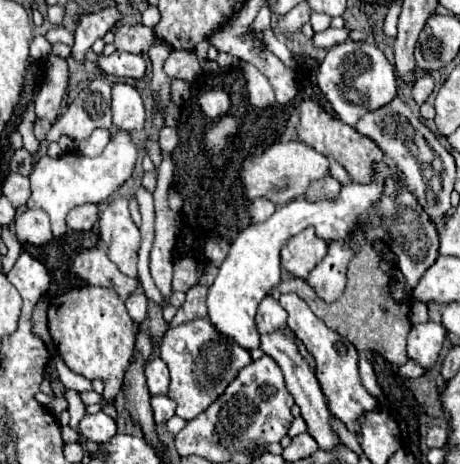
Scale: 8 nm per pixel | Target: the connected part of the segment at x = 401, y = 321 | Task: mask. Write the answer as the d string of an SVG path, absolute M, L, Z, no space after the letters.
M373 246L361 248L361 252L357 252L349 264L345 294L333 304L327 304L321 298L317 298L317 294L305 284L305 280L295 280L295 278L283 280L279 284L279 290L281 290L281 294L293 292L301 300L305 300L319 320L323 320L331 330L335 330L337 334L347 338L359 352L367 352L367 350L379 352L387 362L401 366L407 362L405 338L411 330L411 322L407 318L409 302L407 304L397 302L397 300L389 298L387 294L383 294L383 286L389 282L389 278L387 278L387 274L383 278L383 270L379 268L381 260L383 260L381 254L377 254L377 250L373 250Z

